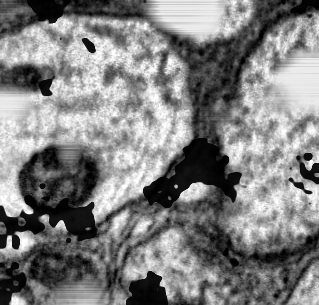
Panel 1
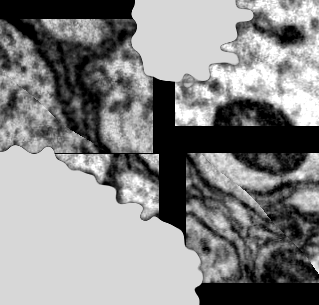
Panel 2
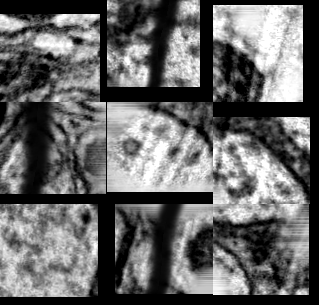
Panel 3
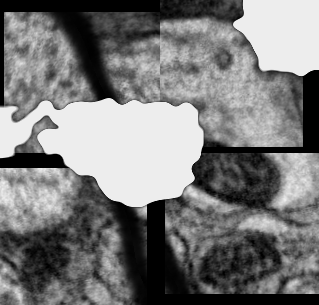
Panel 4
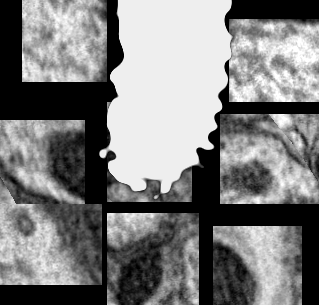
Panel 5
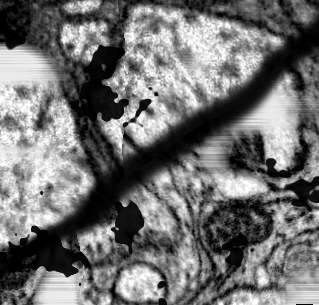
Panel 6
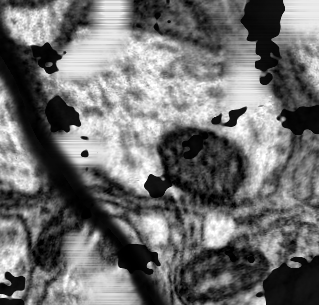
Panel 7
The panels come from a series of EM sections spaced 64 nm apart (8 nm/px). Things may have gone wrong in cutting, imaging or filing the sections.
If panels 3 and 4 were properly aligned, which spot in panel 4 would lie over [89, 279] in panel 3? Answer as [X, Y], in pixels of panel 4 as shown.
[80, 190]

